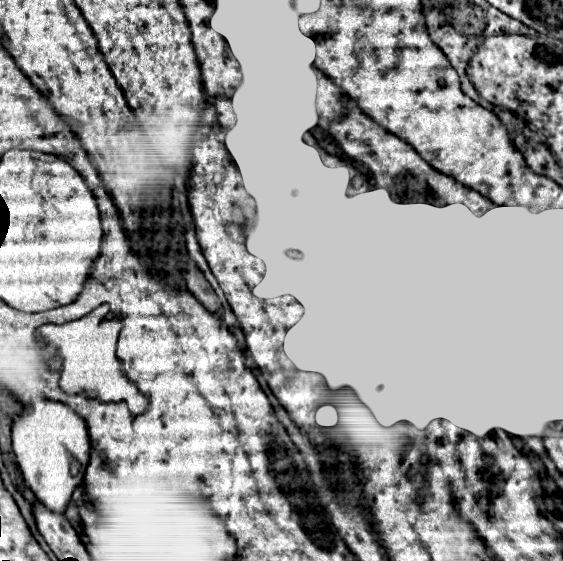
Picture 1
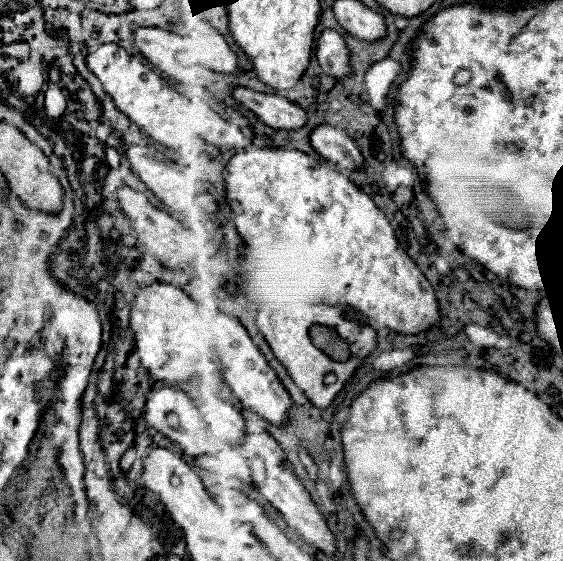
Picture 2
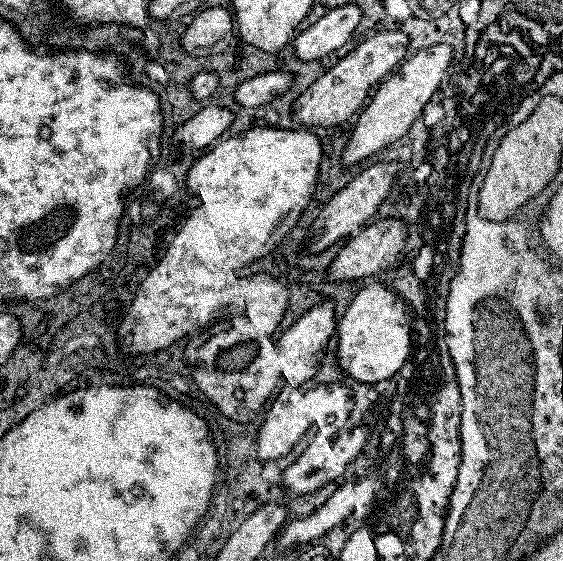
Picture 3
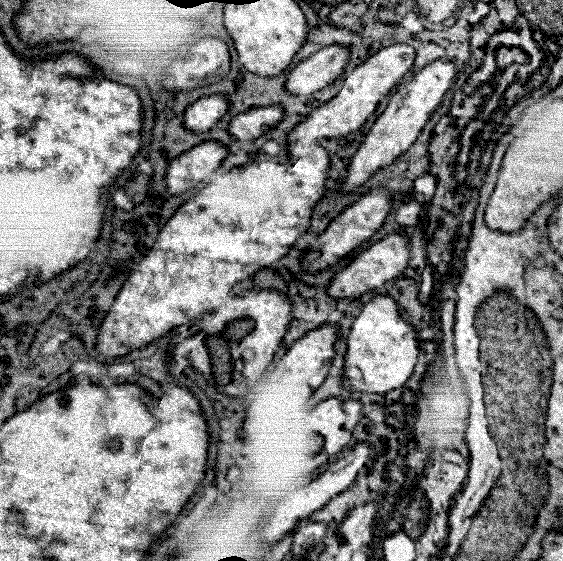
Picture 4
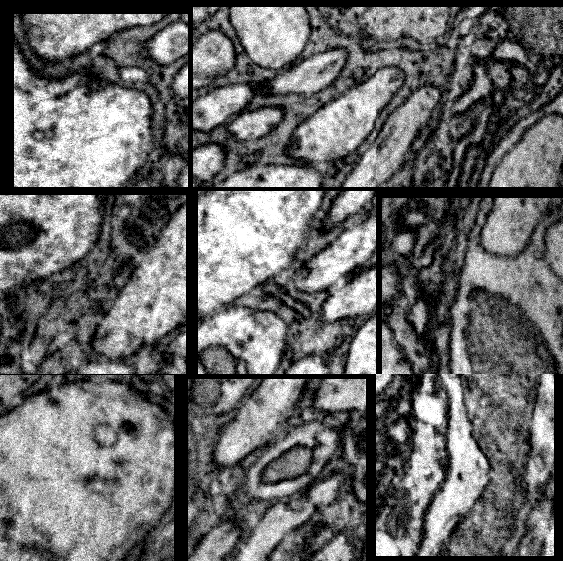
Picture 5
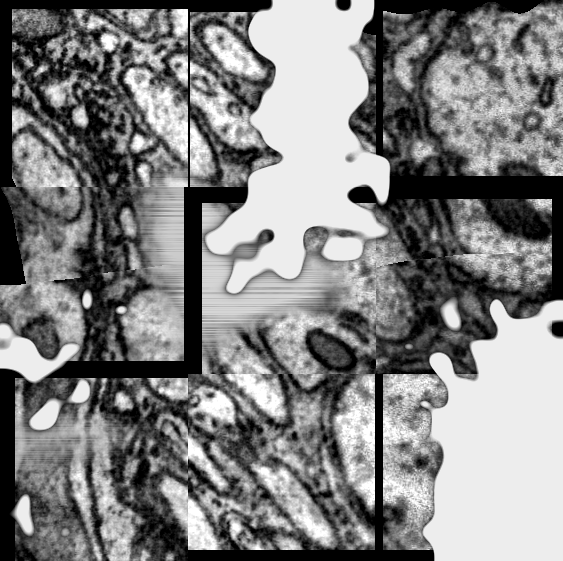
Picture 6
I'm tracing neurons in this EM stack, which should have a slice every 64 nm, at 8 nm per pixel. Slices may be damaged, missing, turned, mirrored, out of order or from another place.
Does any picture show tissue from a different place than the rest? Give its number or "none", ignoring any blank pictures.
1

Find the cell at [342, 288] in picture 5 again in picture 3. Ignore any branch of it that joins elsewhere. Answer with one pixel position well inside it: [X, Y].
[378, 246]

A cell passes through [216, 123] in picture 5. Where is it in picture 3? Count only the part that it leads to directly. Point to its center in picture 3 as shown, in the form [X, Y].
[204, 84]

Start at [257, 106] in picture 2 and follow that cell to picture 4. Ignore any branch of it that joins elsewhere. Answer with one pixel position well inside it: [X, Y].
[248, 126]

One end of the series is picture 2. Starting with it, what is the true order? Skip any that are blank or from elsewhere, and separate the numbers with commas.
2, 6, 3, 4, 5

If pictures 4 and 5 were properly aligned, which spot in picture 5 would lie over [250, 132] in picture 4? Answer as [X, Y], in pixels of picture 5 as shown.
[260, 128]

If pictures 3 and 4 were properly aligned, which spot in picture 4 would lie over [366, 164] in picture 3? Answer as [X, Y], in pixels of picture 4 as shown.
[379, 172]

